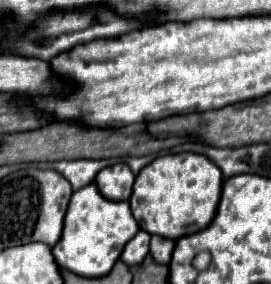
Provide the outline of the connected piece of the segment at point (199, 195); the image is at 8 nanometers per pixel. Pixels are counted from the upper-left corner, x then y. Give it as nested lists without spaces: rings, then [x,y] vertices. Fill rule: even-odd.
[[[164,155],[154,159],[138,173],[130,197],[130,207],[140,229],[148,231],[150,235],[180,239],[210,225],[220,201],[220,193],[222,173],[206,155]]]

